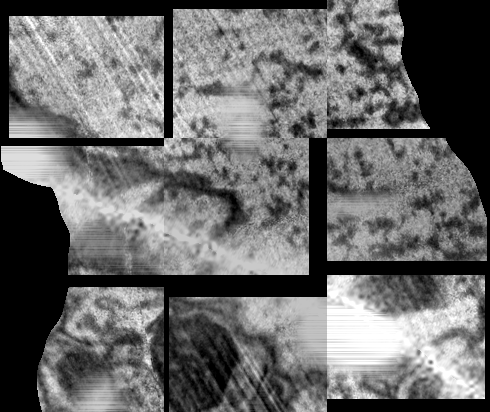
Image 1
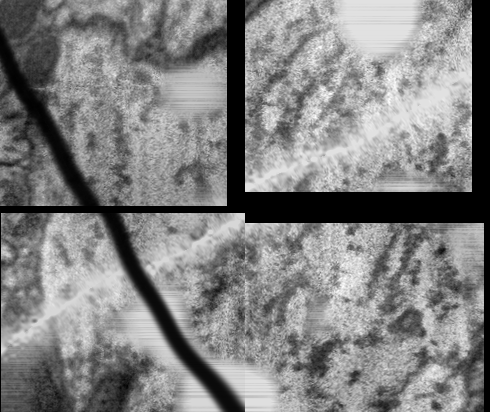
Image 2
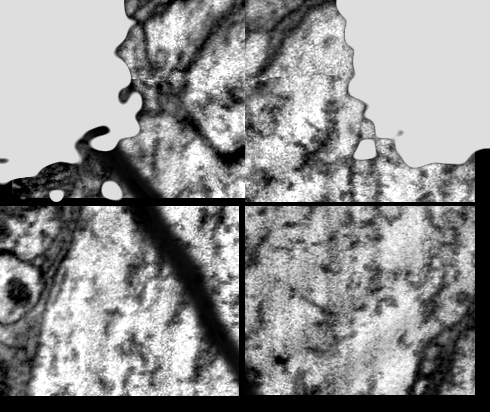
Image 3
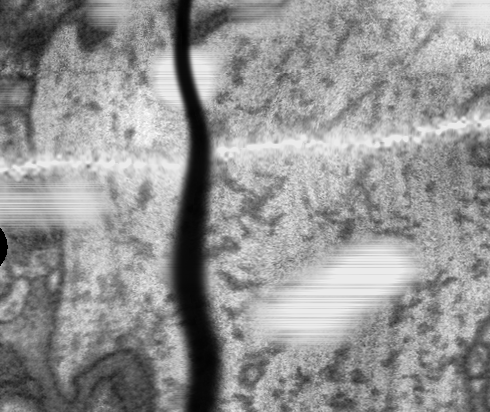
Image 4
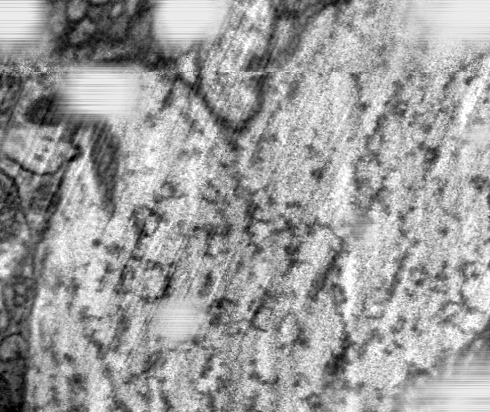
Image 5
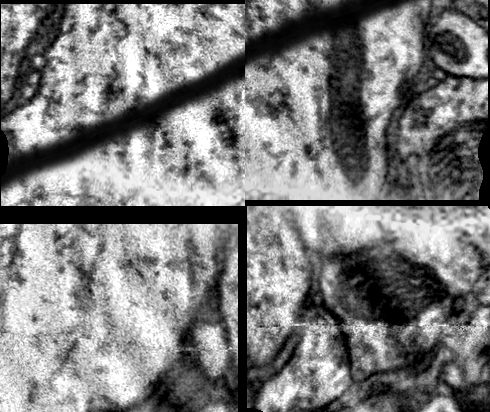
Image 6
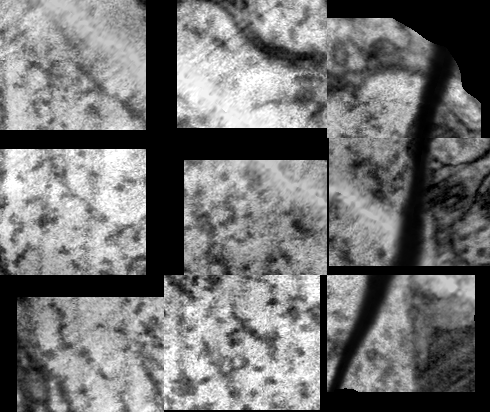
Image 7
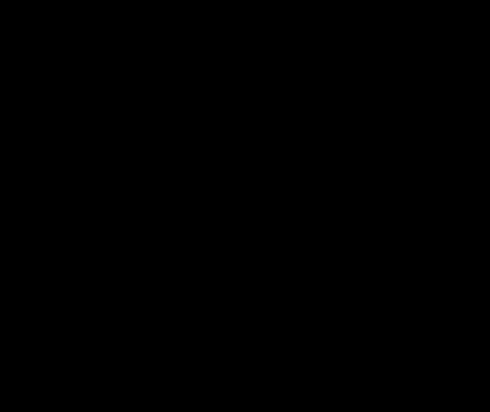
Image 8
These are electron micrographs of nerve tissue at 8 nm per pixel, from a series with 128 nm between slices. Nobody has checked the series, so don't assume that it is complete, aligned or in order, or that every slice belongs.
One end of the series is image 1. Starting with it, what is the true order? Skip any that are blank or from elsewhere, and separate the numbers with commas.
1, 6, 3, 5, 7, 2, 4

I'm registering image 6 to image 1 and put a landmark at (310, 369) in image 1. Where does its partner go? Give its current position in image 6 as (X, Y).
(361, 147)

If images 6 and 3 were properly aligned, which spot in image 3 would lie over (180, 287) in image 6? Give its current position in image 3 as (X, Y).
(276, 134)

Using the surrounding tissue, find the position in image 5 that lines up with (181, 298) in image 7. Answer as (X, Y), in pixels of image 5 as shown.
(306, 302)

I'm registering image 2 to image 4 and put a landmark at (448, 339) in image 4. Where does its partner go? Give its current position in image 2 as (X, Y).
(457, 353)

